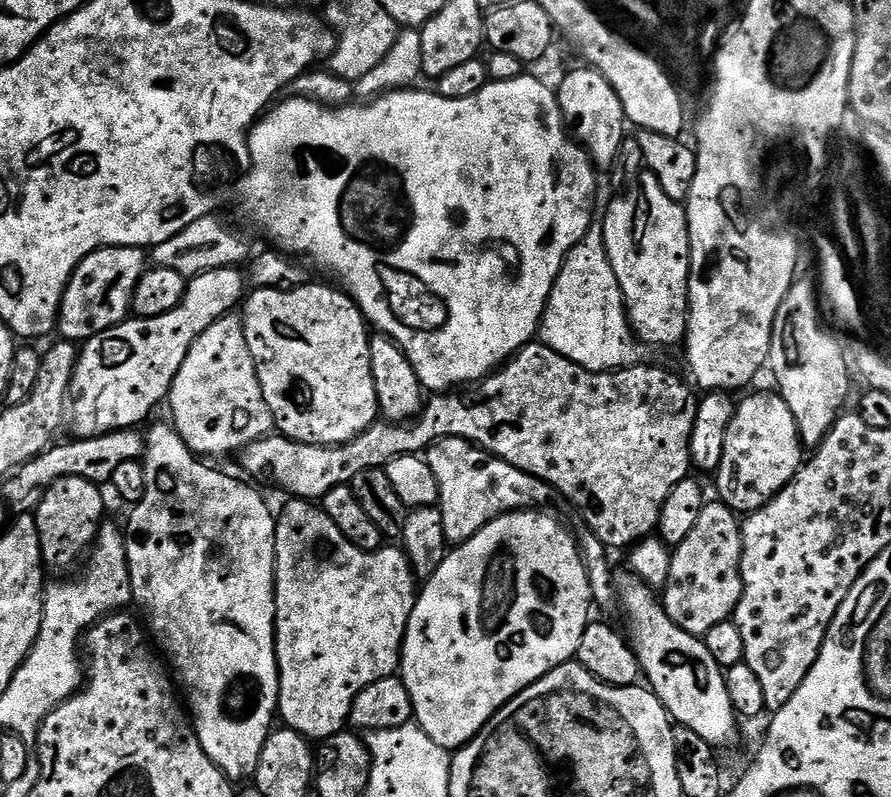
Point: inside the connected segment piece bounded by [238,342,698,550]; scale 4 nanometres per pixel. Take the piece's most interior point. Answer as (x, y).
(616, 443)

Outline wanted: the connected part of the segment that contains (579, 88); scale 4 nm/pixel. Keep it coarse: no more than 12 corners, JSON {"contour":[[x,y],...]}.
{"contour":[[591,67],[558,87],[563,119],[597,169],[611,169],[626,117],[613,81]]}

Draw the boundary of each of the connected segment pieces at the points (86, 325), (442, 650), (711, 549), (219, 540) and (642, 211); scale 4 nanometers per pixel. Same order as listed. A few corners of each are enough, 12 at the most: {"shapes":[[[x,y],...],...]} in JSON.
{"shapes":[[[99,248],[68,279],[58,332],[83,342],[129,319],[142,248]],[[505,512],[423,581],[399,675],[463,749],[573,659],[575,535]],[[705,503],[671,549],[666,614],[704,637],[742,596],[742,520]],[[171,423],[123,533],[202,750],[255,777],[280,702],[276,522]],[[649,170],[608,208],[632,331],[688,334],[685,205]]]}

